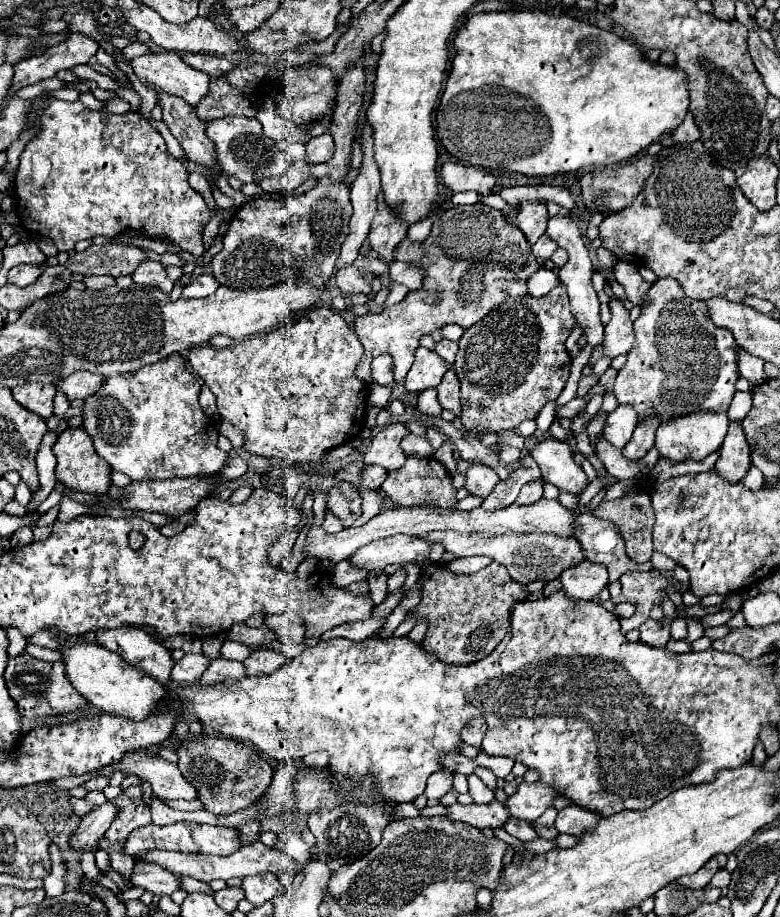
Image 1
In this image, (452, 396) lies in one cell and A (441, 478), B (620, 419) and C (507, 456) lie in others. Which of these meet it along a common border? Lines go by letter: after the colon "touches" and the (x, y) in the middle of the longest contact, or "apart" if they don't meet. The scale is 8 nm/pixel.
A: apart
B: apart
C: apart

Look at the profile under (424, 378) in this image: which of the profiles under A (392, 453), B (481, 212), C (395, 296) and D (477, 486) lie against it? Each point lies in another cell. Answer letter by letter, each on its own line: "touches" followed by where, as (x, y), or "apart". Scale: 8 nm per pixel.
A: apart
B: touches (410, 366)
C: apart
D: apart

